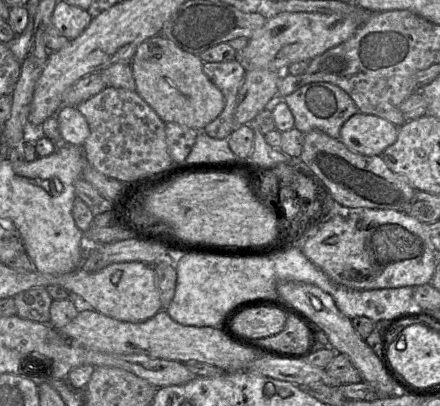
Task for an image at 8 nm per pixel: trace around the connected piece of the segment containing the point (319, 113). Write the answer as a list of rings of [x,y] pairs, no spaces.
[[[314,82],[302,86],[283,98],[294,117],[294,128],[302,133],[319,129],[334,139],[340,139],[343,124],[358,111],[352,98],[340,87],[328,82]]]

